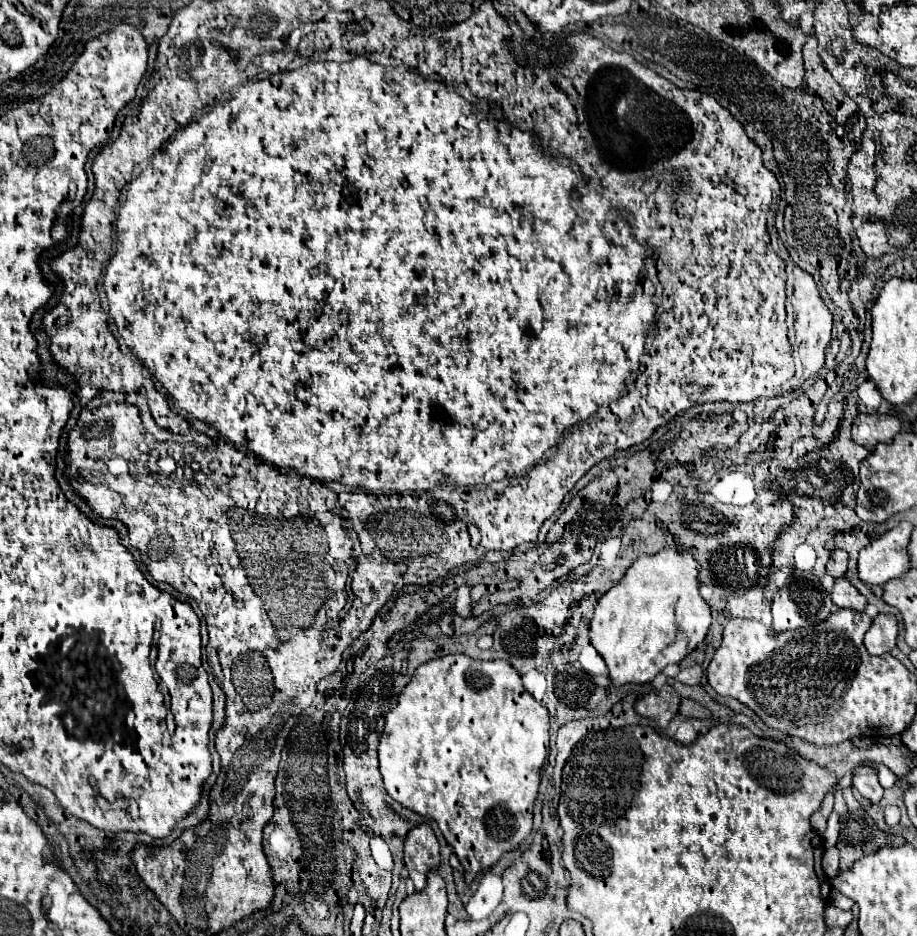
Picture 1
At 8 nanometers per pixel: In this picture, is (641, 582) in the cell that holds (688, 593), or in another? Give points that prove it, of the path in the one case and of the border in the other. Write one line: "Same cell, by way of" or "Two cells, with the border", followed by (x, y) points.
Same cell, by way of (660, 594)

